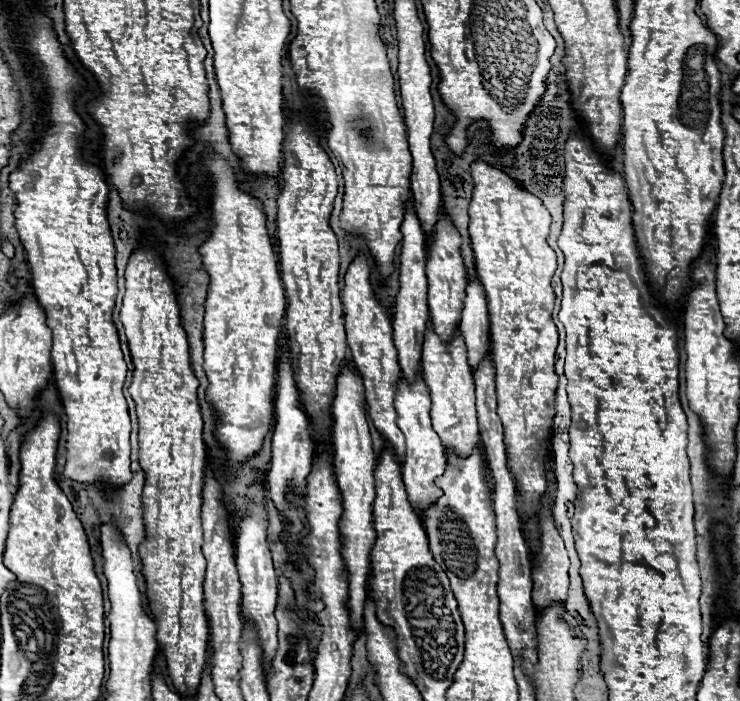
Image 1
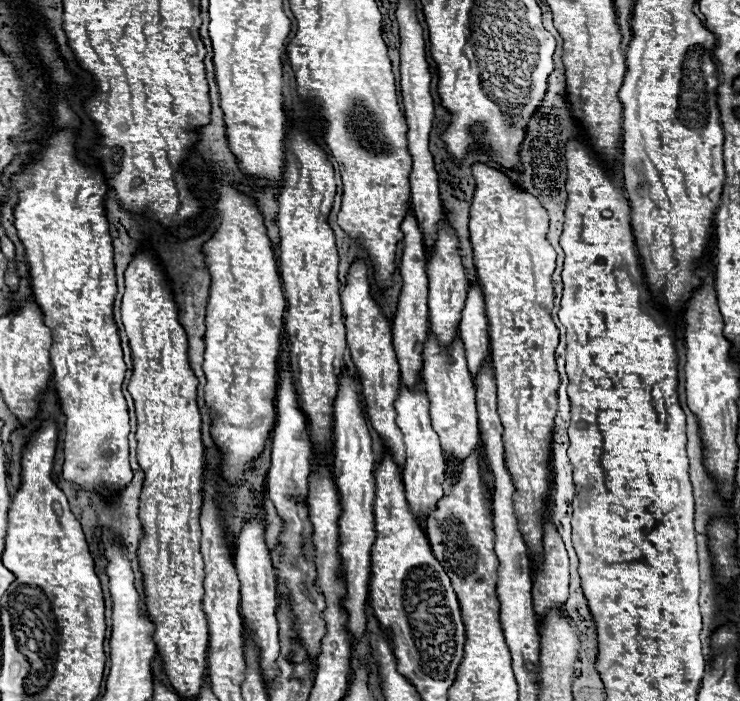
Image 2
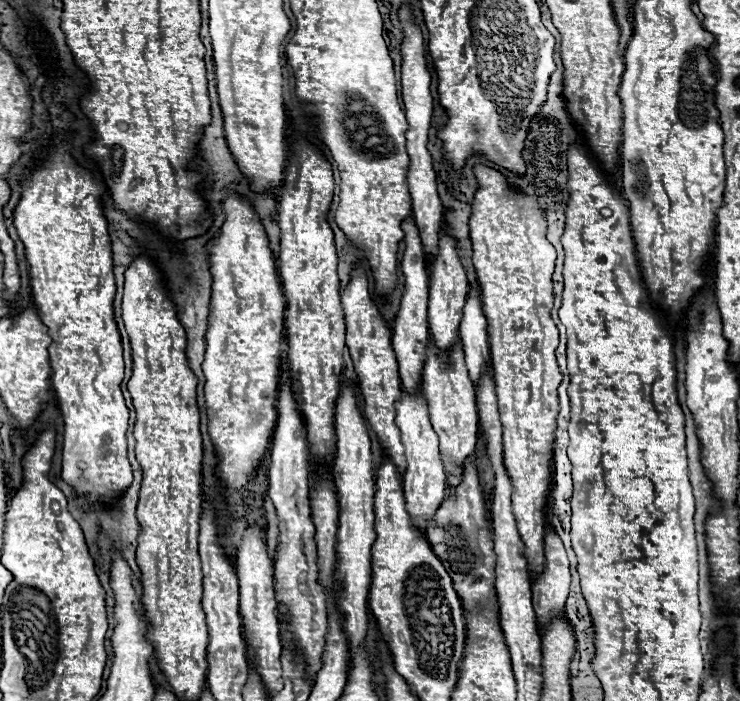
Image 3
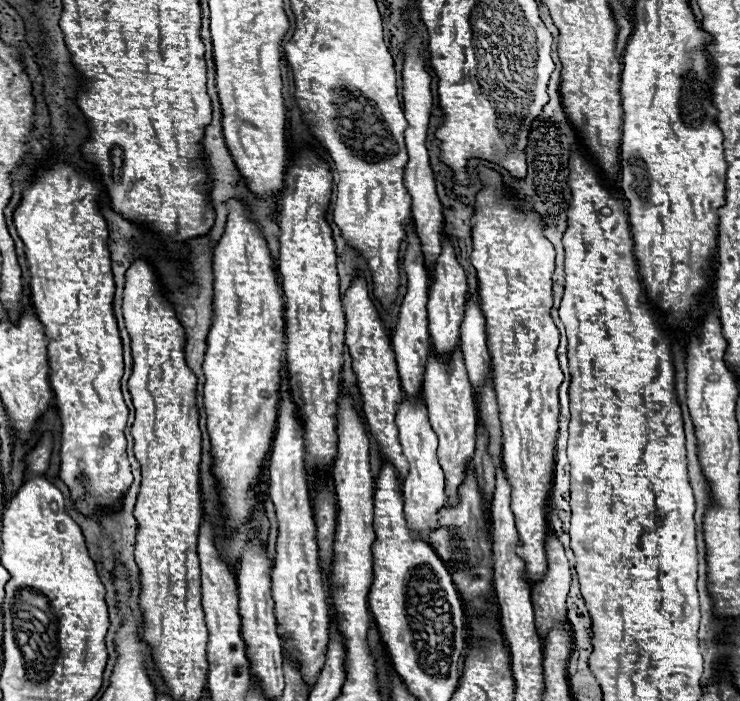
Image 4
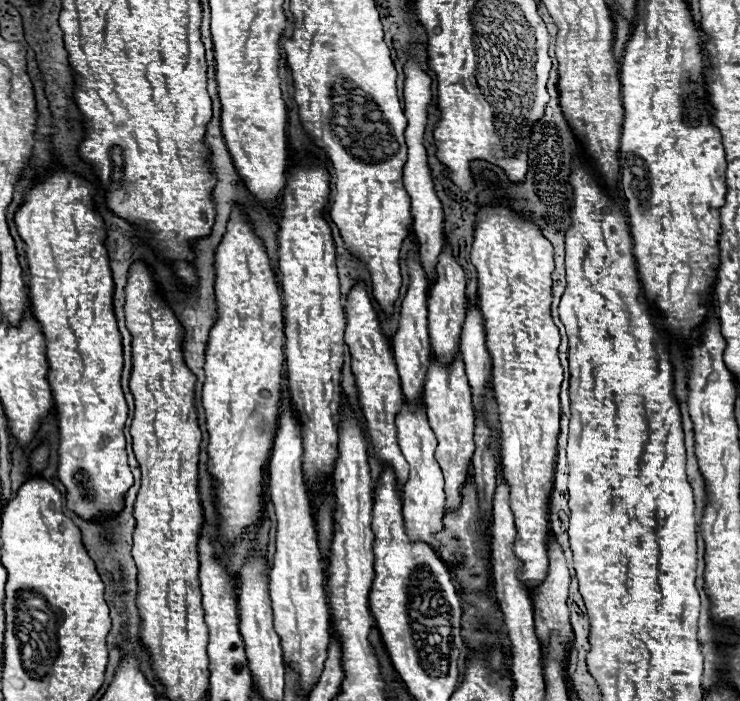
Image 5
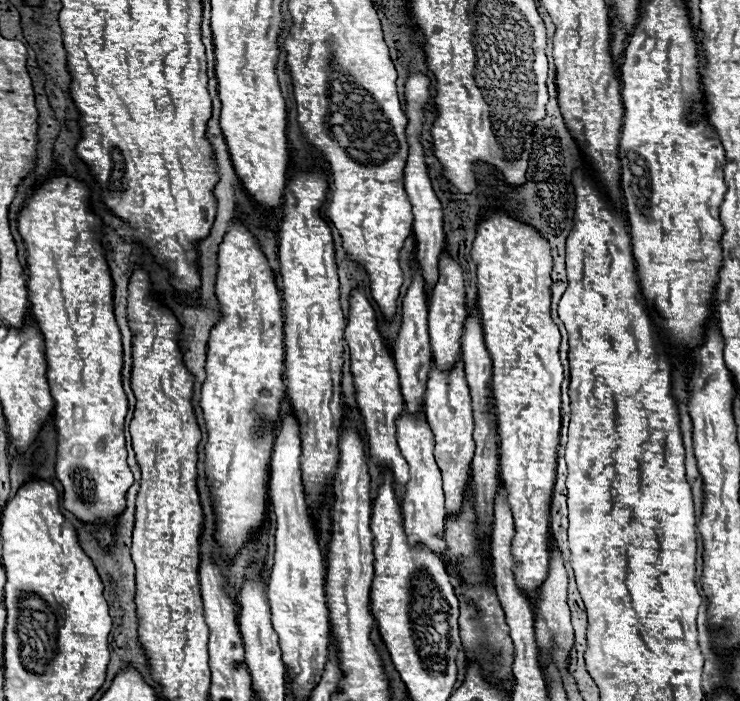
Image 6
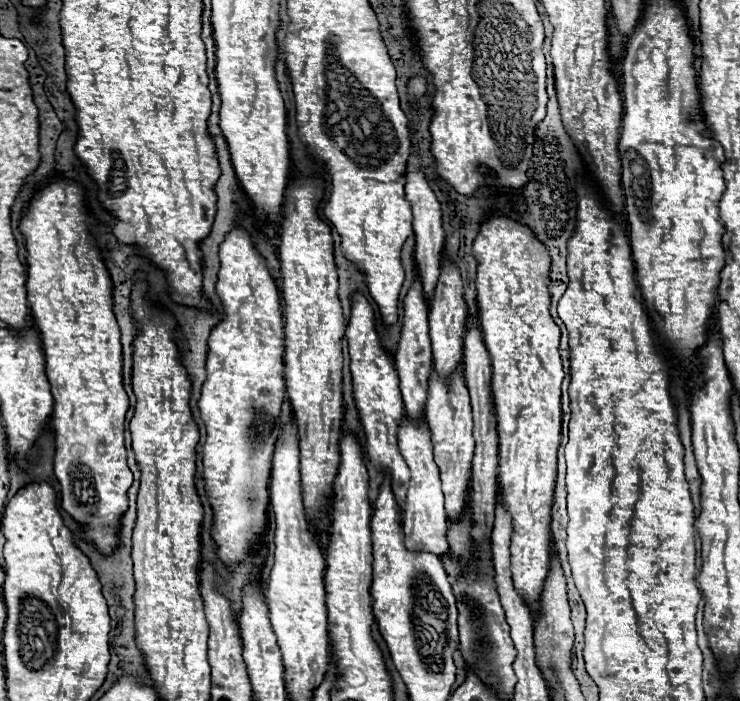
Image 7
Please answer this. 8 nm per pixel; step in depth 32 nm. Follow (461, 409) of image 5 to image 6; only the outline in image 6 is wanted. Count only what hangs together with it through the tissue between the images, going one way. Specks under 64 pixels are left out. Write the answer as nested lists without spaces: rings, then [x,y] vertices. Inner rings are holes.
[[[458,362],[450,374],[442,374],[432,366],[428,374],[428,388],[426,388],[426,402],[424,402],[426,420],[434,432],[434,456],[436,464],[442,470],[444,480],[444,494],[446,494],[446,512],[458,514],[464,502],[464,490],[470,480],[470,462],[474,456],[474,440],[472,440],[472,406],[470,406],[470,392],[464,378],[464,364]]]

